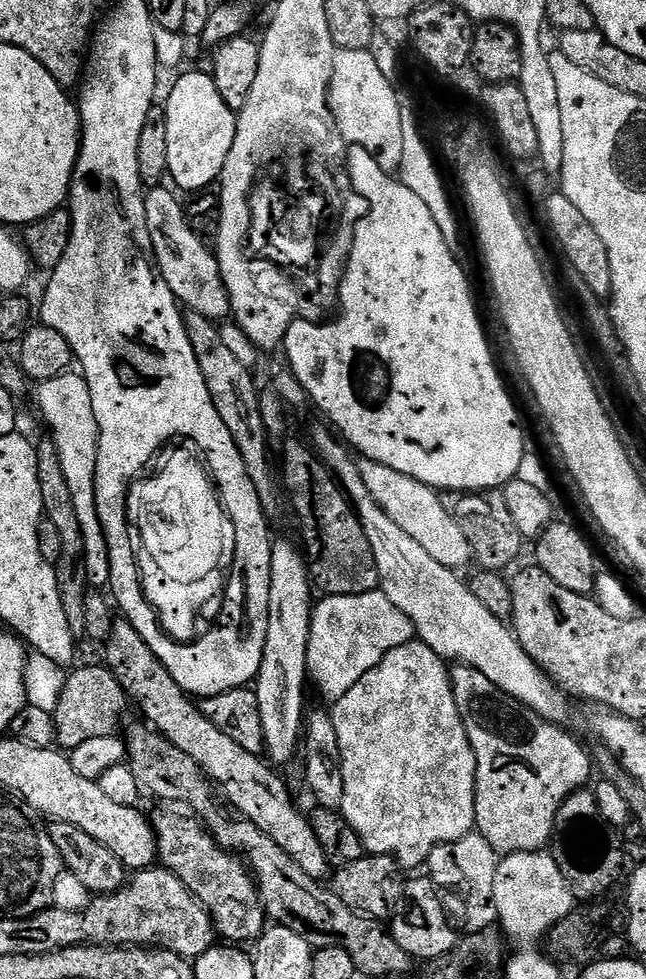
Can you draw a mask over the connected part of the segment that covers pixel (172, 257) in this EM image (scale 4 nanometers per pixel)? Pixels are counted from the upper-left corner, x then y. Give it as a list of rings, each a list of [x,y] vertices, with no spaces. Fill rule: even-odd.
[[[153,187],[144,198],[146,226],[150,230],[152,255],[156,258],[160,276],[187,311],[202,314],[213,322],[223,321],[231,313],[232,307],[213,249],[200,241],[203,240],[201,233],[192,229],[187,215],[184,217],[184,208],[179,200],[181,197],[171,187],[164,187]]]

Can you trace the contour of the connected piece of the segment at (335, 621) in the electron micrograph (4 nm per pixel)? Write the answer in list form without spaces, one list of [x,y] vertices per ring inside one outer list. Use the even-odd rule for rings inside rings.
[[[379,590],[357,596],[324,596],[321,601],[312,610],[308,675],[328,702],[335,702],[352,689],[362,674],[374,670],[387,652],[413,643],[416,627]]]

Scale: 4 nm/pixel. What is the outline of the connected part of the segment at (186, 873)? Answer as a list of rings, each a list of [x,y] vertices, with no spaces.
[[[160,816],[154,820],[159,863],[169,868],[198,898],[212,917],[217,933],[228,939],[225,941],[256,942],[265,932],[266,917],[251,871],[239,855],[221,848],[215,835],[199,819],[188,816]]]

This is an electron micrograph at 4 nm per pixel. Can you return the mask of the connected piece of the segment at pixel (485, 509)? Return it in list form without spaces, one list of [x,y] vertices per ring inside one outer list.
[[[448,494],[443,497],[446,510],[462,526],[462,534],[466,534],[466,542],[470,542],[472,560],[480,563],[485,572],[503,573],[520,556],[522,537],[518,526],[514,526],[514,518],[510,518],[510,510],[506,510],[506,502],[500,494]]]

